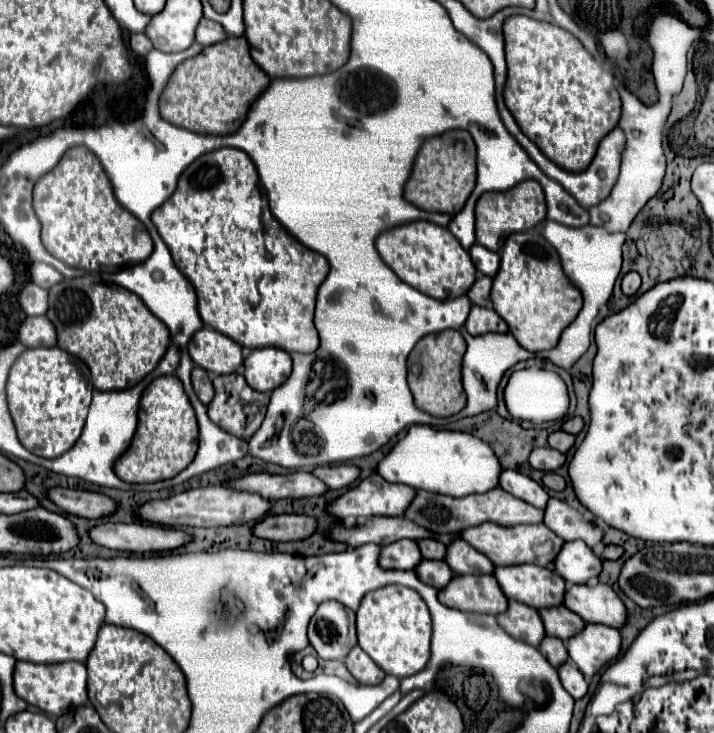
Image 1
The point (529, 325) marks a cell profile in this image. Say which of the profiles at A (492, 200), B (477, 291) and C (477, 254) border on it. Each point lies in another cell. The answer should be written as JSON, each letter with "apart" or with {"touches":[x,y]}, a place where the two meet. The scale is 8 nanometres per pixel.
{"A":{"touches":[512,233]},"B":{"touches":[490,292]},"C":{"touches":[499,265]}}

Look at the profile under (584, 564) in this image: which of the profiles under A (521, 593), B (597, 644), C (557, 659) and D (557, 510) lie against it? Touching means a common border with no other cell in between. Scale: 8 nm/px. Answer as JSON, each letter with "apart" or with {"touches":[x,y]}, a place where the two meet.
{"A":{"touches":[561,576]},"B":"apart","C":"apart","D":{"touches":[581,541]}}

